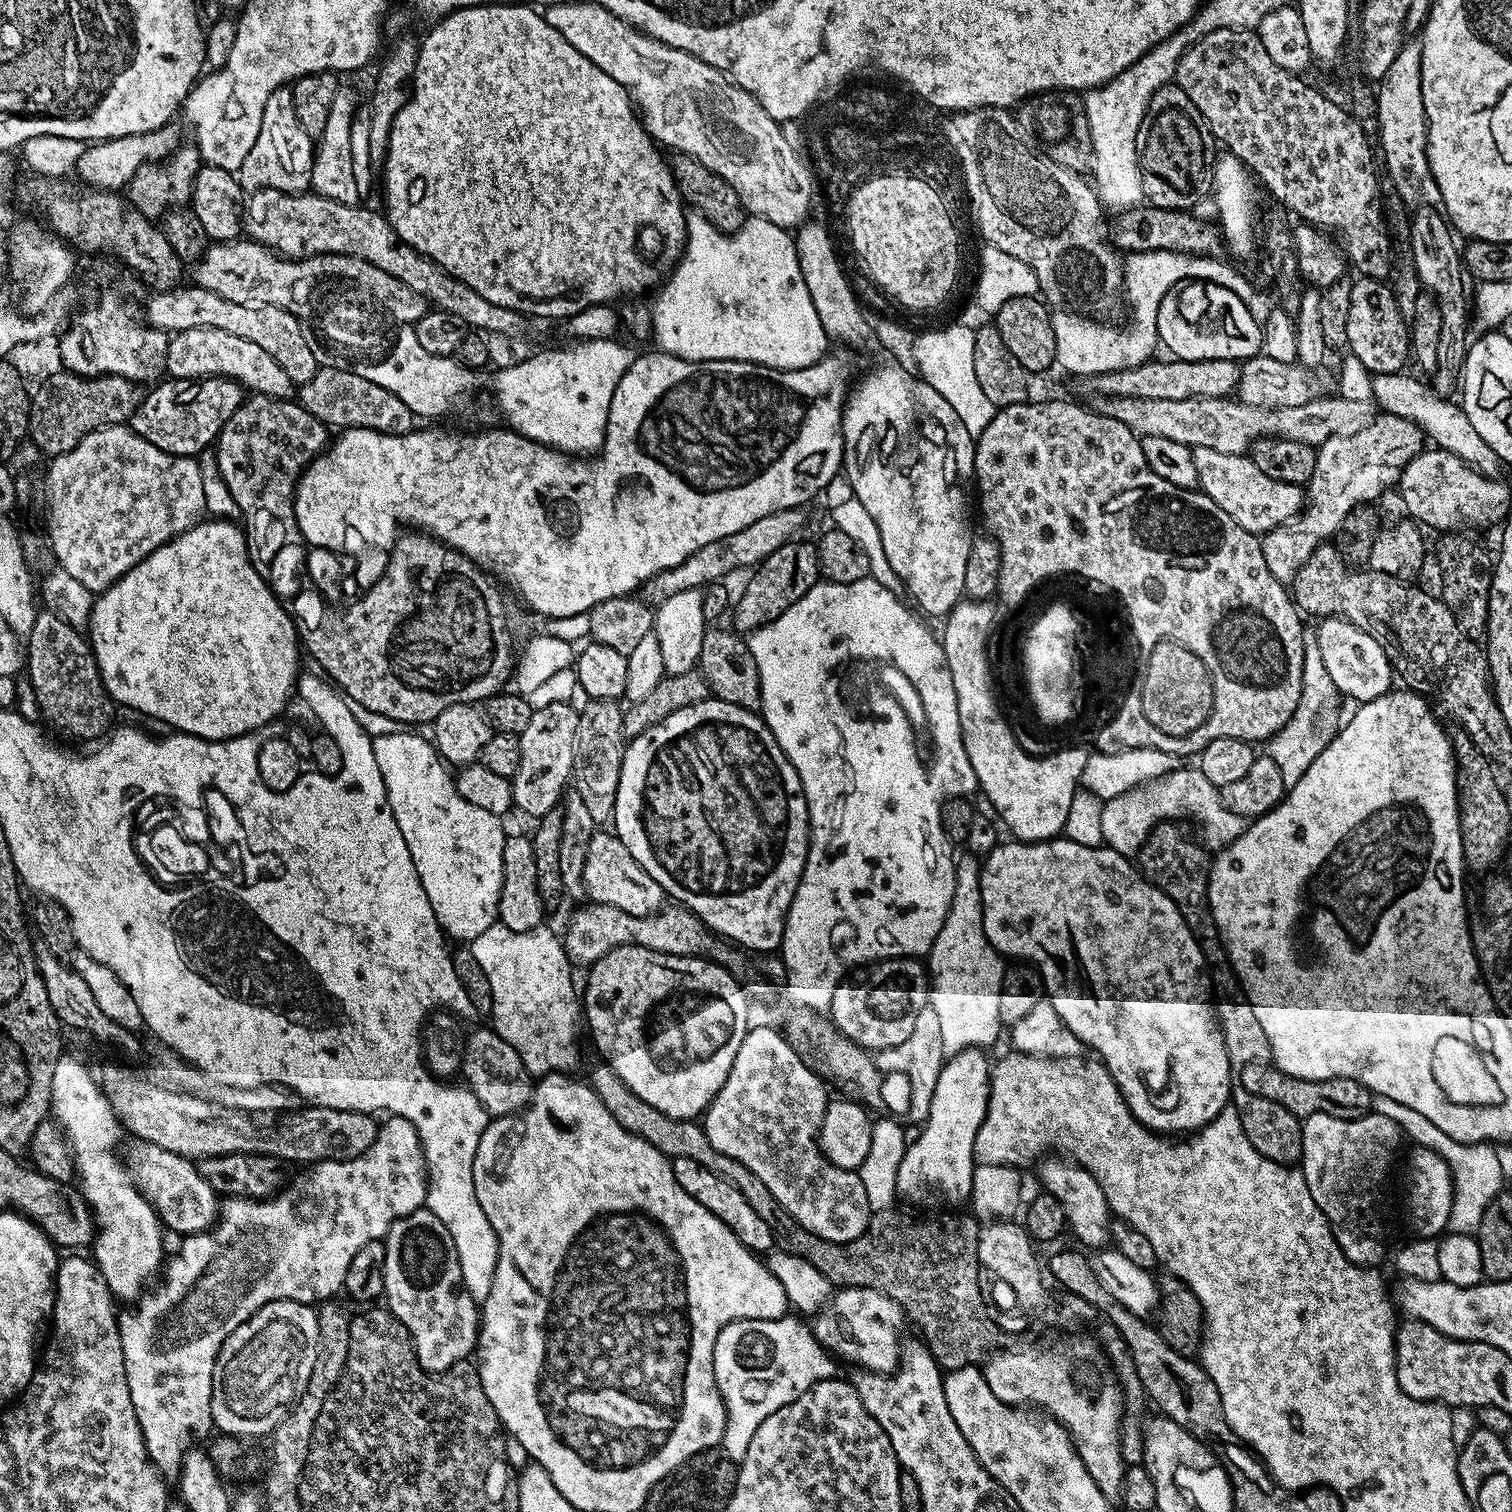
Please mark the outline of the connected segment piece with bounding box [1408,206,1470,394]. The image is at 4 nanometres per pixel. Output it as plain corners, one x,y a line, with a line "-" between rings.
1420,206
1413,212
1416,213
1412,216
1412,229
1408,232
1408,240
1412,243
1412,264
1416,267
1417,278
1429,288
1425,289
1431,293
1440,309
1434,388
1441,394
1448,394
1455,384
1457,387
1458,373
1463,369
1467,356
1466,334
1470,320
1470,304
1469,301
1467,304
1464,292
1466,269
1462,263
1461,249
1456,249
1457,237
1449,221
1435,208

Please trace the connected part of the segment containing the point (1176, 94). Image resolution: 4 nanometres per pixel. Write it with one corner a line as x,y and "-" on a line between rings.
1174,82
1163,84
1152,95
1142,126
1136,135
1136,155
1140,162
1140,181
1144,187
1143,199
1154,208
1192,210
1212,192
1212,168
1216,164
1218,145
1203,114
1186,98
1186,94

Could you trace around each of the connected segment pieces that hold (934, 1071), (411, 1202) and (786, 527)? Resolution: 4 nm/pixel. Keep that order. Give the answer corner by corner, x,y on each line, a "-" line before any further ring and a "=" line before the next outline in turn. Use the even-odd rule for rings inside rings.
931,1006
918,1014
914,1031
906,1042
899,1046
890,1046
886,1050
875,1053
874,1059
881,1073
893,1072
896,1076
905,1076
908,1079
908,1116
912,1122
923,1122
930,1114
930,1102
934,1102
934,1086
938,1086
938,1074
944,1068
946,1053
942,1046
942,1033
938,1014
934,1014
=
389,1115
387,1117
388,1121
383,1121
380,1124
380,1133
376,1135
376,1141
372,1146
370,1146
363,1154
360,1156
355,1156
353,1160
322,1160
319,1161
307,1170
301,1171
304,1172
301,1176
296,1176
292,1181
289,1179
287,1184
284,1187
281,1187
279,1191
275,1194
262,1199
262,1200
248,1200
245,1196
234,1196
228,1199
225,1199
223,1203
219,1205
218,1208
218,1219
207,1232
197,1232
195,1236
185,1236
179,1242
180,1244
180,1253
176,1257
169,1259
167,1263
163,1265
162,1268
162,1277
164,1276
164,1281
157,1286
156,1292
151,1292
151,1290
145,1291
141,1295
140,1299
135,1301
134,1307
136,1308
133,1312
124,1312
119,1313
118,1319
120,1321
120,1337
122,1338
122,1356
126,1362
126,1382
130,1386
130,1402
134,1402
134,1414
138,1414
138,1426
142,1426
142,1438
146,1442
146,1450
148,1451
148,1459
151,1460
152,1465
156,1468
157,1472
164,1477
165,1481
176,1482
180,1479
180,1468
184,1464
184,1456
188,1453
188,1449
193,1447
194,1441
192,1440
195,1436
204,1436
208,1431
213,1431
214,1425
212,1423
212,1411
210,1410
210,1402
212,1401
212,1375
214,1374
214,1366
216,1365
216,1359
218,1354
222,1350
222,1346
226,1342
226,1338
230,1338
230,1334
234,1334
234,1330
238,1330
238,1326
242,1326
242,1322
246,1322
254,1313
256,1313
262,1306
266,1306
270,1302
275,1300
293,1300
299,1304
311,1304
315,1305
317,1302
328,1302
333,1299
332,1296
337,1291
338,1293
344,1287
344,1279
346,1278
346,1270
350,1270
350,1261
354,1258
354,1254
358,1254
358,1250
362,1250
362,1246
366,1246
366,1242
374,1242
375,1240
384,1240
388,1235
390,1226
394,1221
399,1218
399,1216
408,1216
414,1210
425,1207
427,1198
428,1198
428,1168
424,1164
424,1151
420,1145
420,1138
416,1133
416,1127
411,1124
406,1118
401,1116
=
787,508
766,514
766,518
758,518
758,522
750,522
742,530
737,530
735,534
726,534
726,538
718,538
718,542
710,542
707,546
702,546
686,562
674,566
665,572
658,572
645,580
642,585
642,596
649,605
658,606
666,602
674,594
682,594
682,590
691,588
704,588
705,585
716,581
723,581
731,572
736,572
739,568
755,569
761,564
778,546
789,543
792,536
804,524
803,511
800,508

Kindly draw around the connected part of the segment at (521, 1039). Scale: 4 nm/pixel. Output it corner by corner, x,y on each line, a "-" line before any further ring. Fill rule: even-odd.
497,922
470,941
470,947
474,958
478,958
478,966
482,966
490,981
491,1027
506,1043
514,1046
523,1071
533,1072
533,1077
539,1078
550,1072
567,1073
572,1070
576,1064
576,1019
581,1019
582,1004
578,999
578,988
572,985
574,968
564,952
561,937
557,933
555,936
548,926
519,932

